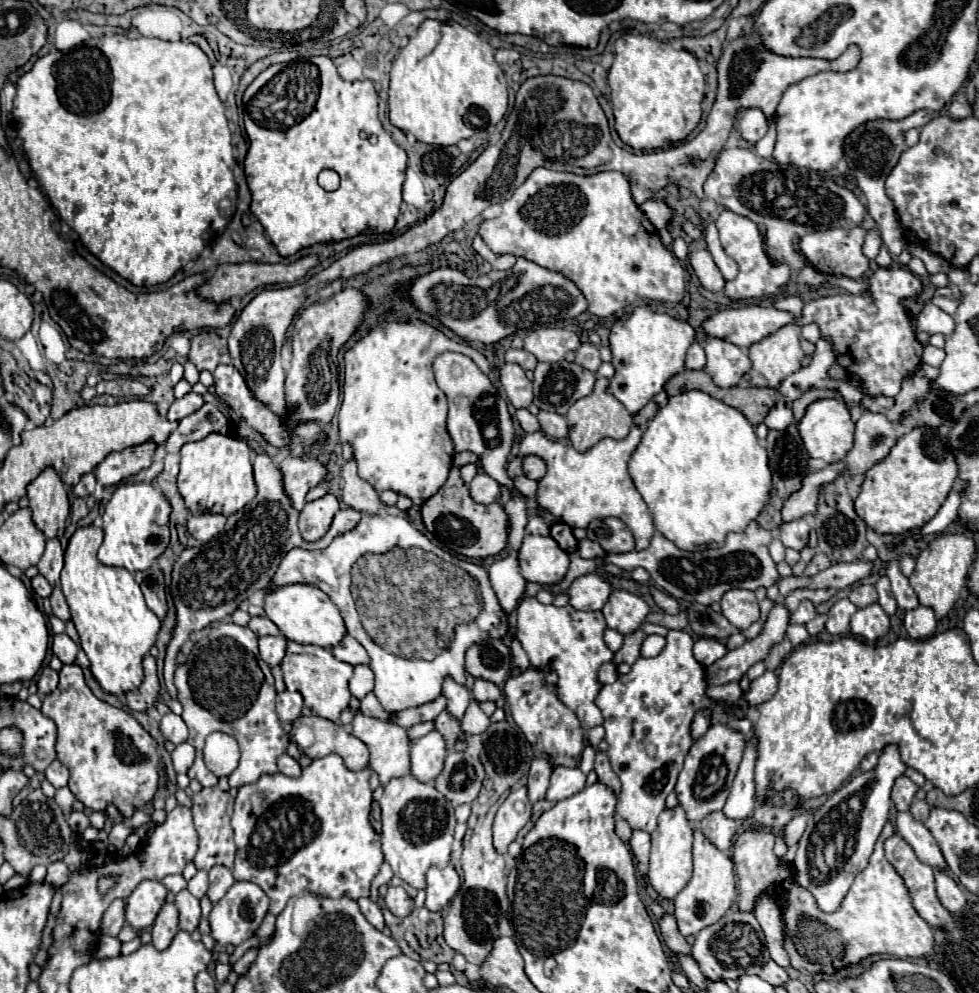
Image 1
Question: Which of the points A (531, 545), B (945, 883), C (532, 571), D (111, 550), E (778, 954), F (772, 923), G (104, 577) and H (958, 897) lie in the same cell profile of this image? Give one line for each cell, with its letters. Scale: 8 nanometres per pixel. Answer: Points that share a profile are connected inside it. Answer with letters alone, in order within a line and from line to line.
A C
B H
D
E F
G

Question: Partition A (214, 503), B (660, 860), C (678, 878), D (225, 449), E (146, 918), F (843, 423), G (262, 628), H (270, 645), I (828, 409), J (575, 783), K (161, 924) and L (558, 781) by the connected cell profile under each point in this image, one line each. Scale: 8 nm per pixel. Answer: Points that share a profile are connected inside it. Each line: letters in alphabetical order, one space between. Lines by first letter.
A D
B C
E
F I
G
H
J L
K

